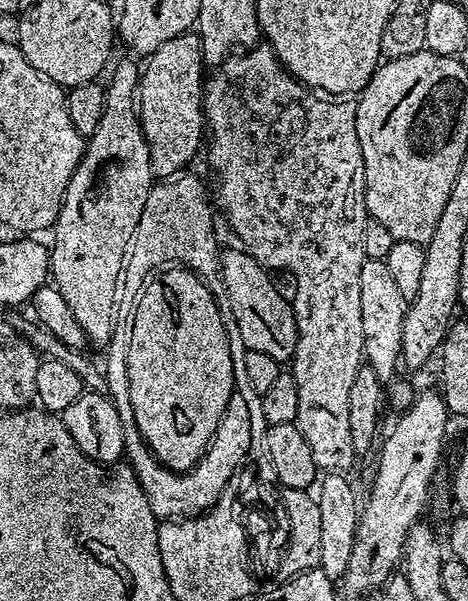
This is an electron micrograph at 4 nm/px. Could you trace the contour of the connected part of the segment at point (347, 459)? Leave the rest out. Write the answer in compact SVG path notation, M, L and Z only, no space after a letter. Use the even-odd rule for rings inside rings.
M256 46L253 48L248 48L246 50L240 51L238 54L232 54L223 61L222 64L218 65L214 69L215 72L206 77L203 86L203 119L205 121L205 156L211 159L211 168L215 171L215 178L217 180L214 188L213 184L213 200L219 208L223 211L223 216L227 219L227 224L229 227L235 231L235 236L240 245L247 251L255 261L263 265L264 268L268 270L283 269L285 271L291 271L296 275L297 278L297 295L292 303L292 308L294 310L294 318L297 322L297 330L299 331L299 341L295 347L295 355L289 364L289 371L292 376L295 377L297 382L297 418L295 423L299 425L301 434L305 434L305 442L309 442L309 450L313 450L313 462L315 463L316 469L323 474L347 474L350 473L350 468L357 463L357 457L355 451L353 450L353 441L349 438L349 389L353 386L353 378L357 378L357 370L364 363L365 357L363 355L363 323L361 322L361 266L366 260L364 254L364 246L362 245L362 232L365 231L365 222L367 221L367 203L365 202L365 162L361 156L361 142L357 138L357 118L355 117L355 104L349 102L343 98L332 98L327 94L320 94L318 91L312 90L307 87L306 84L302 84L299 80L296 80L279 59L275 57L275 52L270 48L270 46ZM347 175L355 176L355 184L347 184Z

